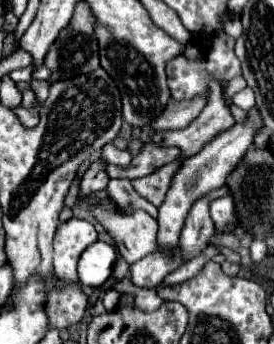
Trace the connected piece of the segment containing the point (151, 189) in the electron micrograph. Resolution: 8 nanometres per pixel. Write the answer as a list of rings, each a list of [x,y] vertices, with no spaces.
[[[171,162],[169,166],[163,166],[161,170],[155,170],[149,176],[135,178],[131,180],[131,184],[137,190],[137,194],[147,198],[155,206],[161,206],[161,198],[165,198],[165,190],[169,188],[169,174],[173,174],[173,166],[177,166],[177,162]]]

